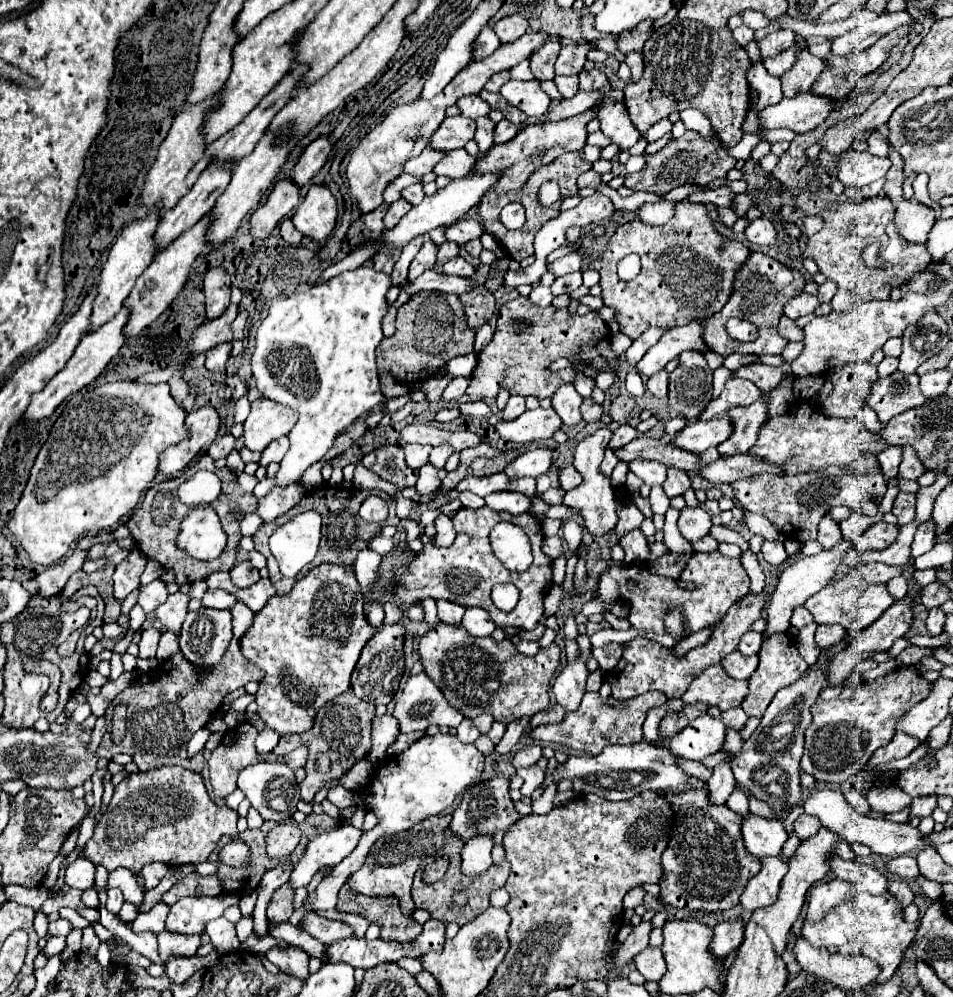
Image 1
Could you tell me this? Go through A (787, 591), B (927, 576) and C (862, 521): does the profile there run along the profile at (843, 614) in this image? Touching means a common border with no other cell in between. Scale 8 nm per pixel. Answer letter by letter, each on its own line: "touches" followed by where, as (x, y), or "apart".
A: touches (814, 593)
B: apart
C: apart

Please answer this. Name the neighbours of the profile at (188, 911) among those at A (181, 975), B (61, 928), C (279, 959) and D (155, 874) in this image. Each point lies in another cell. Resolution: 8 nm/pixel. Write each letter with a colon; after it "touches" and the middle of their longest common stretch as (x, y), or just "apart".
A: apart
B: apart
C: apart
D: apart

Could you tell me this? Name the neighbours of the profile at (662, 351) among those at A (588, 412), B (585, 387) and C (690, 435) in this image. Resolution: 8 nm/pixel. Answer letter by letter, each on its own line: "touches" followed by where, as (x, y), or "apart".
A: apart
B: apart
C: apart

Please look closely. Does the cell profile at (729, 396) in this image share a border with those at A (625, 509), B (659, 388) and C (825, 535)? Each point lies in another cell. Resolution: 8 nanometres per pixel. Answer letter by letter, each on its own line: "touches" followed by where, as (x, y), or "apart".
A: apart
B: apart
C: apart

